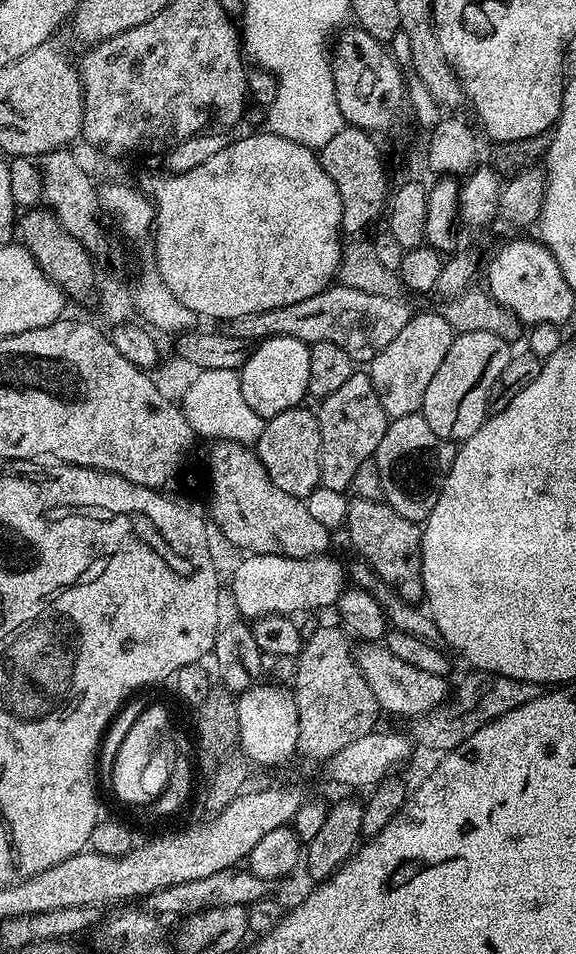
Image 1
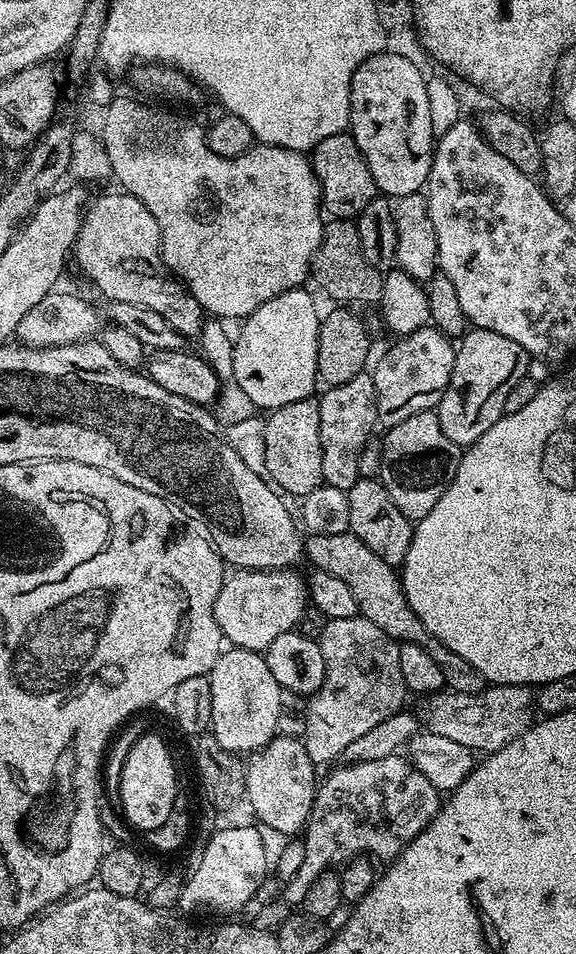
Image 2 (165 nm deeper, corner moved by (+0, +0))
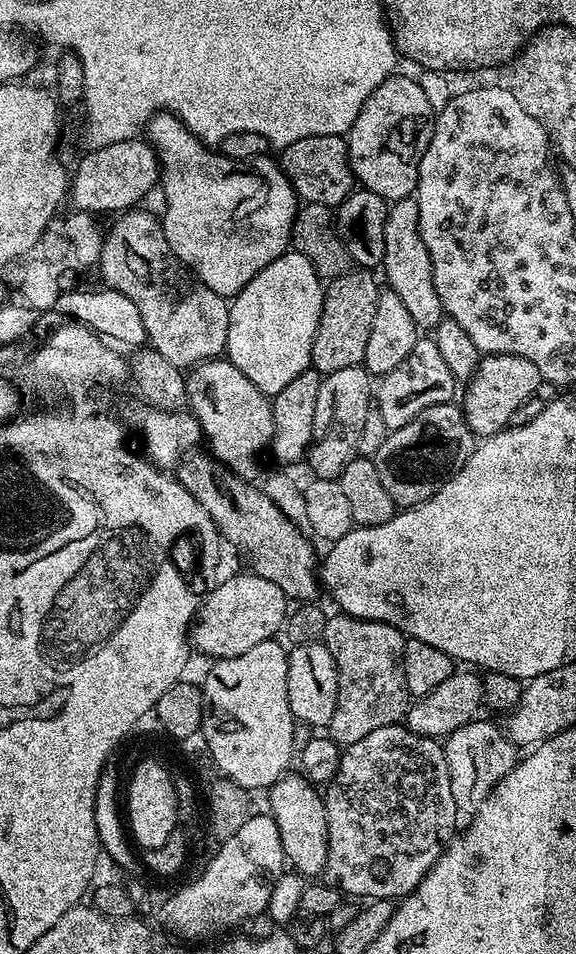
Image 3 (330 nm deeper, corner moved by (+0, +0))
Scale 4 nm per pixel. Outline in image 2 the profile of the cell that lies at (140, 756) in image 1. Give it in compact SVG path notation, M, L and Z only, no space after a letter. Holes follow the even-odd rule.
M140 736L128 748L124 756L124 765L120 768L120 804L119 811L123 819L135 831L147 834L158 830L170 810L174 810L176 792L176 764L172 761L172 752L160 736Z

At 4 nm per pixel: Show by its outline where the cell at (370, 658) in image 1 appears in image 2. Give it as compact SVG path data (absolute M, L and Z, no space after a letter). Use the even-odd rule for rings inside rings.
M494 684L478 694L458 694L441 690L427 697L422 724L427 731L451 738L458 746L466 746L476 754L502 750L533 723L534 692L526 684Z

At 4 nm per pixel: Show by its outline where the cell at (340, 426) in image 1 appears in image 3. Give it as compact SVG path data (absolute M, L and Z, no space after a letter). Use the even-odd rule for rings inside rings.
M346 366L346 370L334 370L321 379L318 394L314 402L314 426L312 441L308 447L306 464L312 467L311 475L317 480L339 480L342 470L357 455L358 434L366 422L366 414L374 410L374 380L367 368L363 366Z

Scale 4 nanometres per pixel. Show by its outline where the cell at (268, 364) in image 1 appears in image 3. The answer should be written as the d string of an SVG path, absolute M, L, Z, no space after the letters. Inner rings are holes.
M289 250L284 255L279 256L274 262L270 262L270 266L266 266L258 274L254 274L254 278L250 278L250 282L241 290L238 295L231 297L230 307L228 310L228 347L226 349L226 358L229 362L250 378L250 382L254 384L265 396L271 398L278 394L278 390L284 389L293 378L298 378L298 374L302 374L308 369L312 363L312 343L314 342L314 334L318 330L318 318L322 314L322 302L324 301L325 285L322 283L320 276L314 270L314 266L310 262L310 258L306 258L302 252Z

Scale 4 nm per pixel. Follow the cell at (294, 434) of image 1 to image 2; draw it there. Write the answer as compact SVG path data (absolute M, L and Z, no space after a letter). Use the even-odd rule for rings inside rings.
M315 395L302 398L302 402L290 402L290 406L271 409L265 419L266 426L266 467L268 480L281 493L289 497L303 498L310 490L324 483L322 478L322 438L320 437L320 401Z

